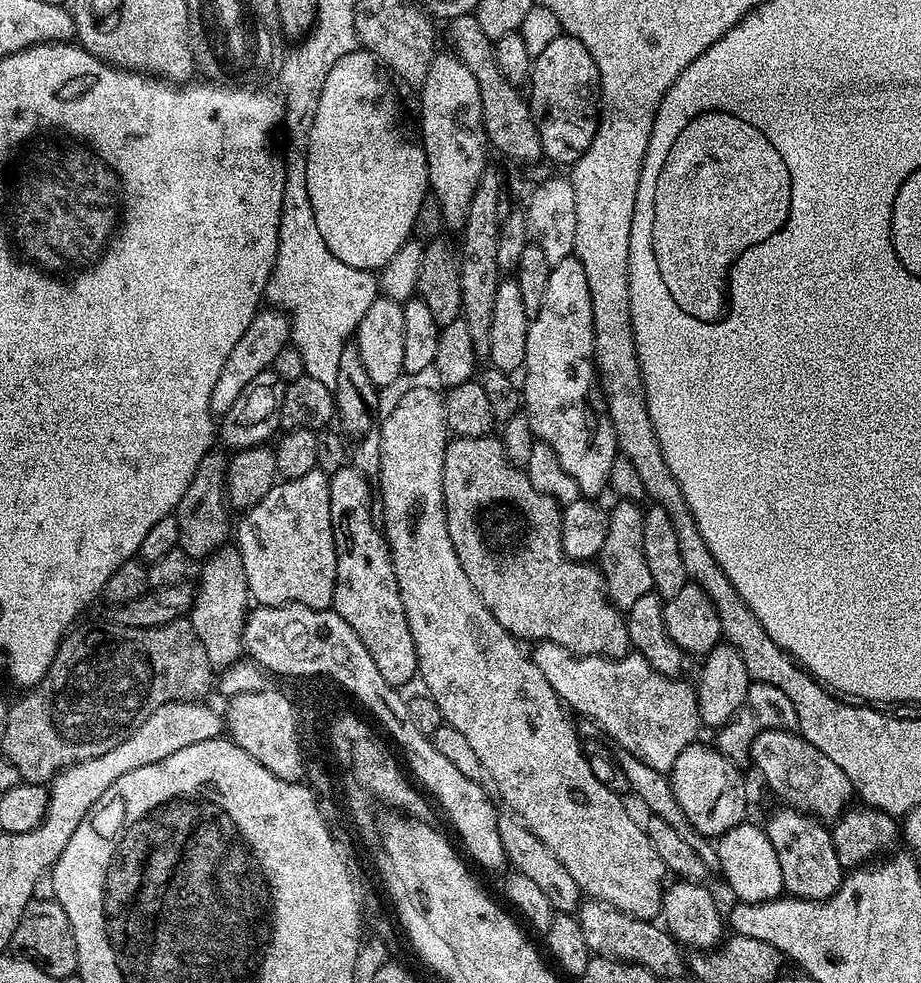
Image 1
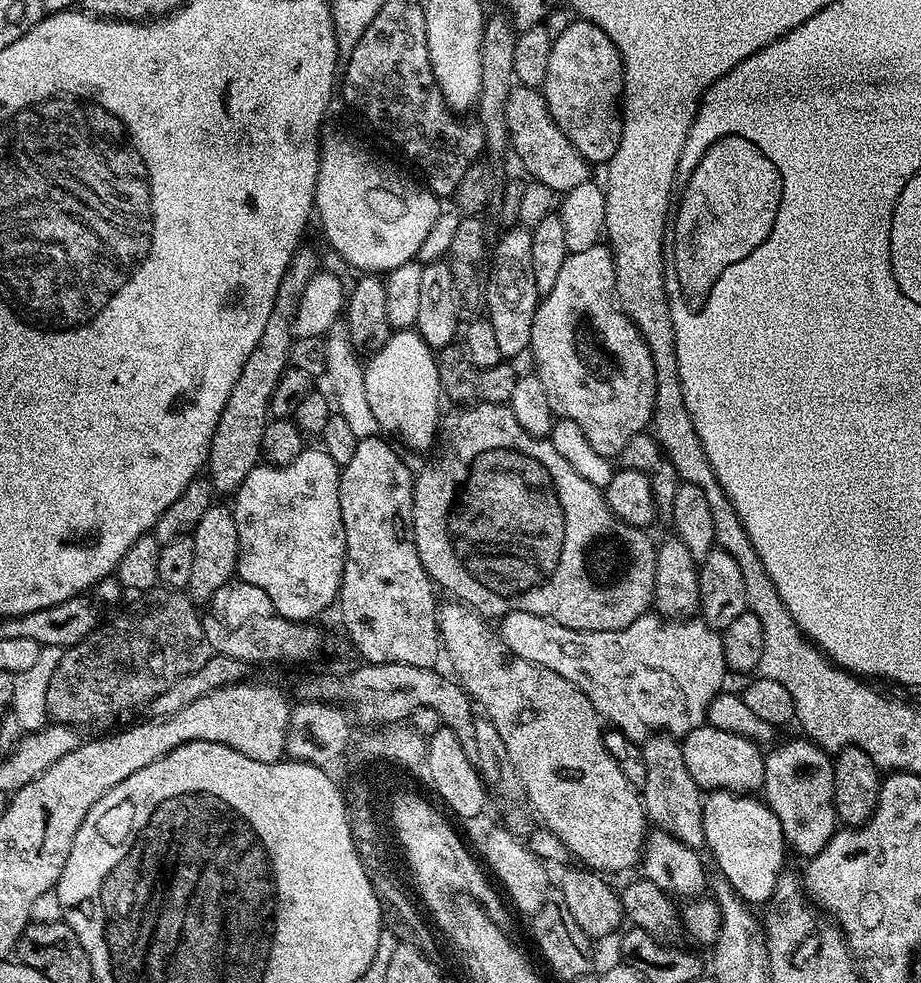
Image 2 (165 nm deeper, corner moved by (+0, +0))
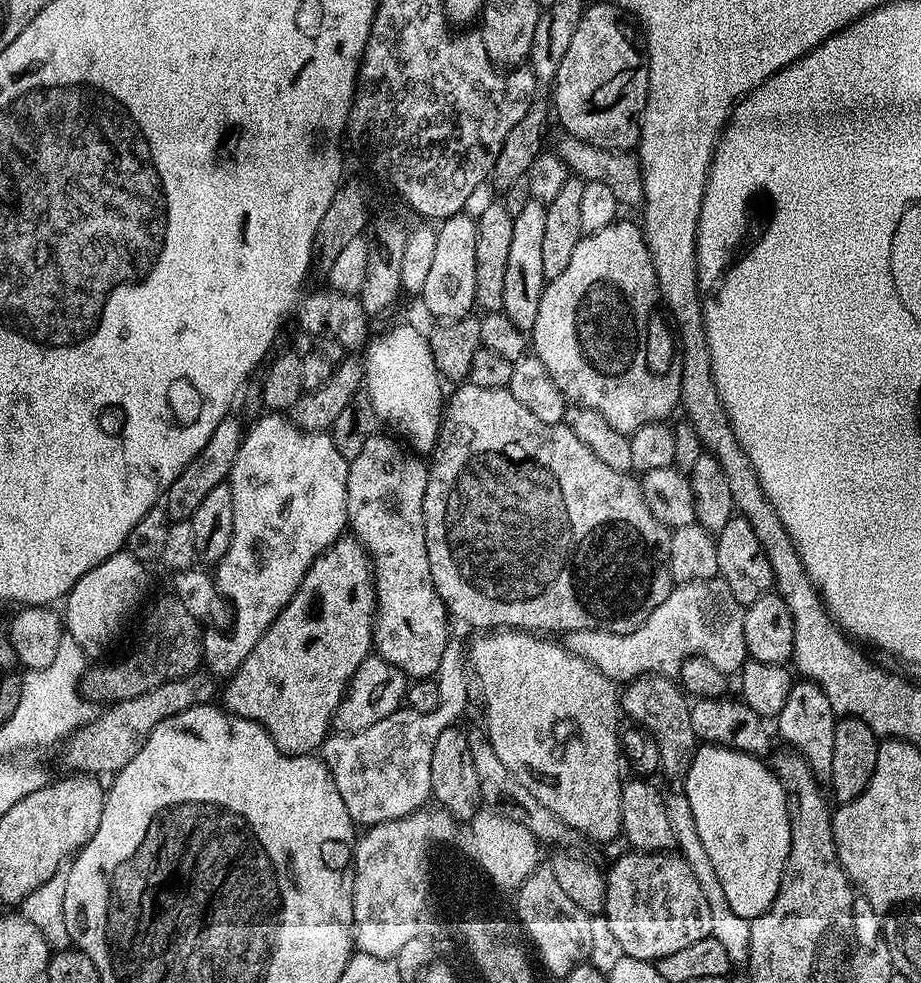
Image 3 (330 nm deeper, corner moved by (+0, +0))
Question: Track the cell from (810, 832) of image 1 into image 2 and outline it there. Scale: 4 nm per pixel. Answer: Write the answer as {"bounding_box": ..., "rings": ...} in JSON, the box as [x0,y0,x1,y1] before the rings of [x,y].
{"bounding_box":[762,738,838,858],"rings":[[[807,738],[788,740],[764,758],[762,799],[782,826],[784,843],[803,858],[816,856],[838,831],[834,806],[834,760]]]}

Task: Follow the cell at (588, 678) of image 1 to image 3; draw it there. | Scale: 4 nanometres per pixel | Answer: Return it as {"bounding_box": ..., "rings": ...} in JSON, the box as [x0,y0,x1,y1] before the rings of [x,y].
{"bounding_box":[562,578,749,682],"rings":[[[719,578],[677,584],[672,593],[633,632],[614,634],[596,628],[569,632],[562,644],[574,656],[581,656],[607,680],[631,682],[642,676],[672,678],[691,656],[702,656],[710,666],[725,674],[739,673],[749,659],[742,634],[744,608]]]}

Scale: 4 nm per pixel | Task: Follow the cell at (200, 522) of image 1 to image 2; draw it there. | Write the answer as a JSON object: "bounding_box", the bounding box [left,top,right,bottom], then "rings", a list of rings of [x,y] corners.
{"bounding_box":[206,246,322,494],"rings":[[[301,246],[290,258],[290,266],[286,266],[282,282],[278,282],[278,294],[274,298],[270,318],[266,318],[266,330],[262,330],[258,346],[254,346],[250,358],[246,358],[246,366],[242,366],[242,374],[238,374],[238,382],[234,382],[234,390],[230,390],[230,398],[226,398],[222,418],[218,418],[218,426],[214,430],[214,438],[208,451],[206,476],[217,493],[234,494],[242,486],[246,474],[250,474],[250,470],[254,470],[261,463],[260,447],[262,434],[270,419],[272,391],[290,367],[294,341],[292,323],[296,317],[300,295],[302,290],[306,290],[310,278],[314,278],[321,268],[322,256],[320,260],[314,249]]]}

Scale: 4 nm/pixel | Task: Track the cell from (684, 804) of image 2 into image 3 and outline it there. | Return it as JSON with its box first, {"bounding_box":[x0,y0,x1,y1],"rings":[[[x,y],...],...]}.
{"bounding_box":[618,675,698,781],"rings":[[[657,675],[642,676],[625,688],[628,689],[625,692],[623,689],[618,696],[619,707],[623,711],[625,708],[637,720],[635,723],[647,733],[653,745],[656,743],[656,756],[660,759],[661,770],[670,779],[683,781],[698,747],[696,735],[690,726],[690,704],[685,693],[671,679]]]}

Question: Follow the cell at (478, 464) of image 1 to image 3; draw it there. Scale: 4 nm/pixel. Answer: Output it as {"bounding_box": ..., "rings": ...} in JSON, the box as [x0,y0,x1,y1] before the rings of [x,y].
{"bounding_box":[422,382,674,634],"rings":[[[467,382],[461,383],[462,386],[453,394],[447,397],[446,403],[443,405],[443,419],[440,421],[440,432],[436,440],[436,446],[431,452],[430,463],[427,465],[428,481],[426,482],[426,494],[422,502],[422,514],[424,515],[424,542],[426,554],[428,555],[428,565],[430,566],[430,574],[432,575],[432,585],[436,587],[436,592],[440,595],[440,601],[444,607],[448,609],[453,617],[456,616],[460,620],[465,620],[468,624],[481,624],[481,629],[488,630],[492,624],[492,600],[496,604],[520,604],[523,600],[536,600],[536,624],[540,628],[557,628],[560,634],[569,632],[577,632],[578,630],[590,630],[596,628],[600,632],[613,632],[614,634],[626,634],[633,632],[638,626],[642,626],[642,622],[646,622],[646,618],[650,618],[650,614],[658,606],[662,606],[662,602],[666,602],[668,595],[672,593],[674,583],[671,578],[671,572],[668,569],[668,541],[669,529],[664,527],[662,522],[658,522],[658,518],[654,518],[654,514],[650,514],[650,510],[646,506],[644,499],[640,494],[640,485],[627,472],[615,472],[610,470],[610,466],[606,466],[604,462],[599,460],[597,456],[591,452],[582,441],[572,433],[572,429],[567,423],[547,424],[538,418],[534,418],[534,414],[530,414],[530,410],[526,410],[526,406],[522,406],[522,402],[515,400],[507,388],[495,388],[494,390],[486,390],[482,386],[474,386]]]}

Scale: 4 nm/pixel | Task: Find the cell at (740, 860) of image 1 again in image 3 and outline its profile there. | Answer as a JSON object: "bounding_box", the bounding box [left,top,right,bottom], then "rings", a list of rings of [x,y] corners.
{"bounding_box":[682,744,790,922],"rings":[[[704,744],[692,755],[692,765],[682,781],[682,793],[689,799],[694,826],[722,884],[730,910],[749,922],[758,919],[778,894],[790,848],[790,822],[780,779],[763,759],[718,744]]]}

